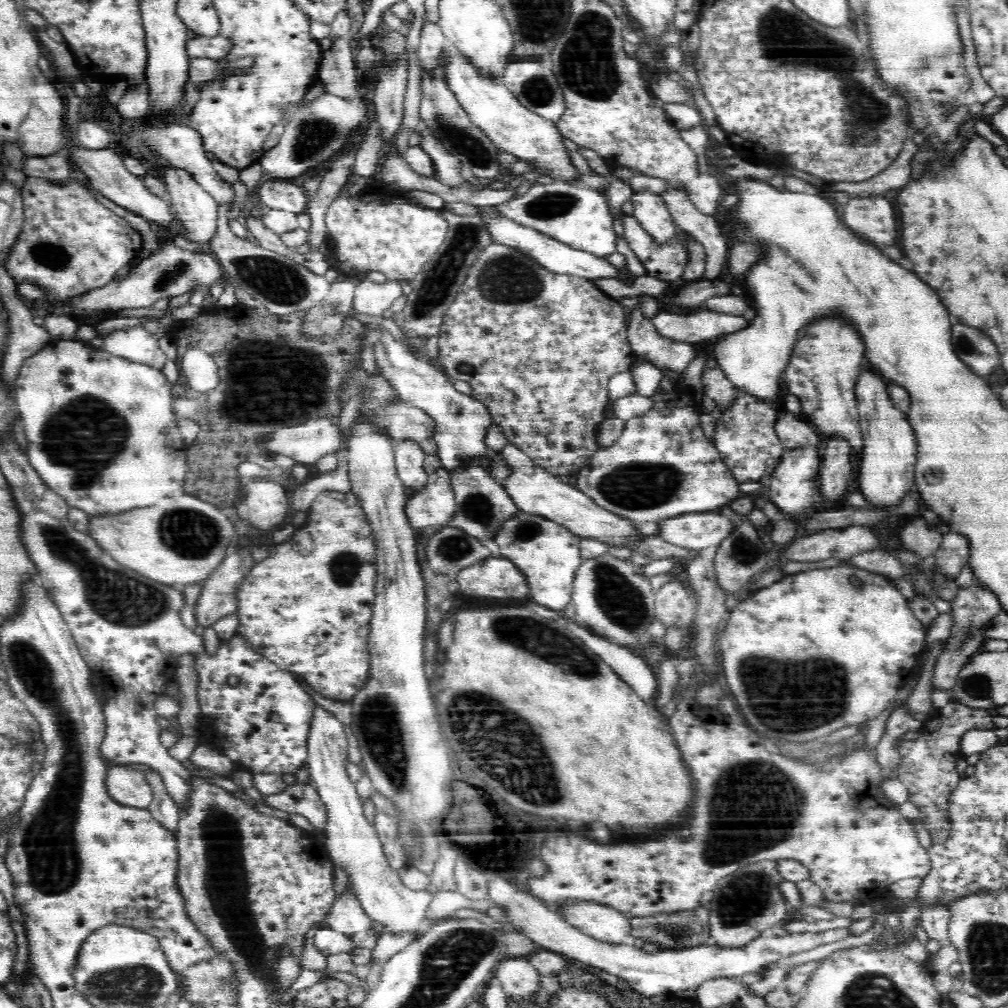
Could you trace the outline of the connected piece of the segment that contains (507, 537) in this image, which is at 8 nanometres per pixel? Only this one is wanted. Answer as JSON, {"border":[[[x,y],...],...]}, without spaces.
{"border":[[[520,510],[500,524],[494,538],[500,557],[512,562],[526,577],[530,587],[528,598],[552,610],[562,610],[566,604],[570,604],[573,580],[583,560],[580,555],[580,538],[548,518]]]}

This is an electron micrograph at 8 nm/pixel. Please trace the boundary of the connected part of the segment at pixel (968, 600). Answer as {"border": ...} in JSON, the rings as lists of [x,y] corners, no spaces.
{"border":[[[979,583],[978,586],[970,586],[968,590],[962,590],[958,594],[958,598],[952,604],[950,644],[948,644],[946,652],[940,653],[938,660],[936,660],[936,668],[934,668],[934,676],[932,676],[932,691],[934,689],[952,690],[964,664],[968,665],[970,656],[976,655],[976,652],[983,648],[987,641],[984,639],[984,630],[992,618],[998,616],[1002,610],[1000,599],[986,585]]]}

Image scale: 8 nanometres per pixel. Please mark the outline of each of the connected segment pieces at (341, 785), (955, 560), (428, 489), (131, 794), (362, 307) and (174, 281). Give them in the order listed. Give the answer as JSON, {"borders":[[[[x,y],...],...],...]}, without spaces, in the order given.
{"borders":[[[[316,706],[310,725],[305,766],[309,769],[312,784],[326,807],[326,830],[324,845],[333,864],[346,870],[357,899],[364,912],[392,934],[410,934],[416,938],[423,931],[424,916],[435,893],[412,891],[404,887],[397,870],[389,865],[383,851],[382,841],[375,828],[364,817],[362,799],[356,793],[345,766],[348,761],[348,743],[344,724],[332,712]]],[[[948,533],[935,552],[935,564],[940,573],[948,578],[955,578],[969,564],[970,543],[960,534]]],[[[445,468],[436,469],[429,474],[427,486],[407,499],[406,515],[415,532],[439,529],[457,516],[459,507],[447,485],[448,473]]],[[[112,766],[106,772],[104,786],[108,795],[121,805],[147,809],[152,802],[152,788],[140,770]]],[[[367,278],[355,281],[353,308],[368,316],[381,316],[400,296],[407,293],[407,288],[397,280],[376,283]]],[[[170,239],[160,240],[162,248],[142,261],[132,272],[123,276],[119,281],[112,281],[103,286],[102,289],[94,290],[92,293],[76,298],[74,303],[78,307],[89,307],[95,310],[100,307],[109,307],[110,310],[128,310],[130,308],[150,308],[162,297],[180,296],[188,290],[192,290],[196,284],[216,284],[226,279],[226,274],[216,264],[212,256],[204,258],[204,252],[189,251],[176,248]]]]}

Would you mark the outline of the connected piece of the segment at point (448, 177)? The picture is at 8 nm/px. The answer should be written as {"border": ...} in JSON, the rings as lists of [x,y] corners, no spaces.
{"border":[[[420,124],[419,135],[421,141],[419,146],[430,156],[436,164],[434,177],[438,182],[450,188],[466,187],[466,174],[463,174],[461,163],[452,154],[448,154],[436,136],[432,135],[430,128]]]}

